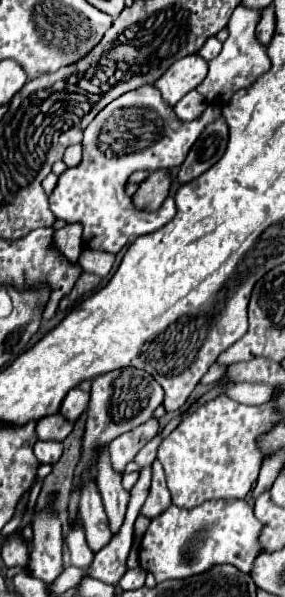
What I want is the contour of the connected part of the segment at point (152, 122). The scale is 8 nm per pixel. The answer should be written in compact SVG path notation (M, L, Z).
M143 85L117 97L87 125L83 137L83 161L59 177L57 187L49 195L51 211L57 219L65 219L67 223L83 223L83 245L119 253L123 245L161 229L175 217L173 197L167 197L153 213L137 211L132 199L125 195L127 177L139 169L157 171L179 167L201 131L219 115L219 107L209 105L199 119L189 123L179 121L173 109L161 99L161 93L151 85Z

